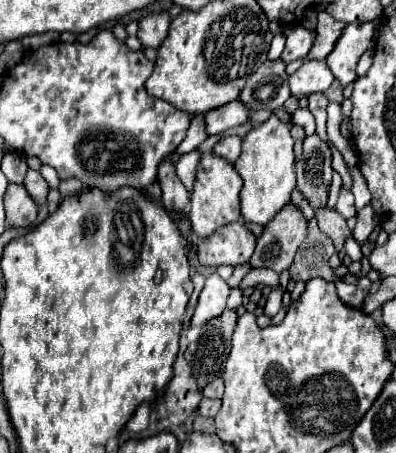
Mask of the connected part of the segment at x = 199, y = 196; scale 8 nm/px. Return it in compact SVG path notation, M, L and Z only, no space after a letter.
M203 153L201 165L197 169L197 181L191 191L191 207L189 207L191 227L201 239L207 239L217 229L241 219L241 209L239 209L241 185L243 185L243 181L229 161L213 155L213 153Z

